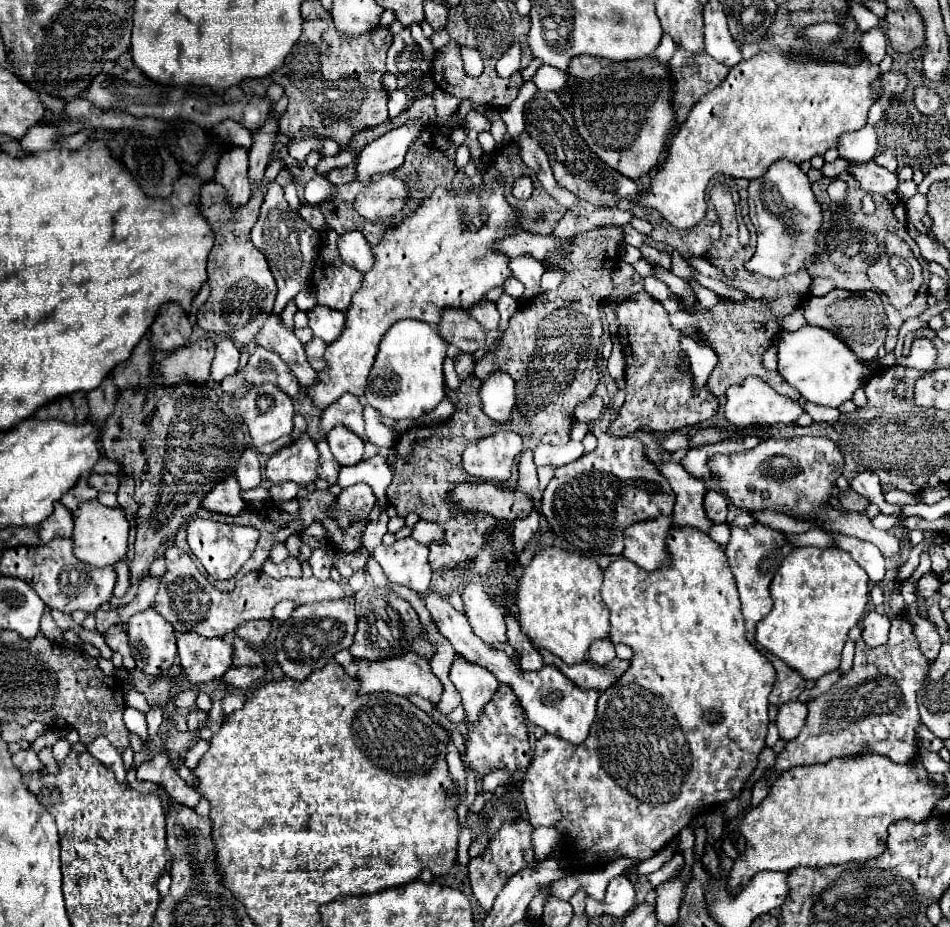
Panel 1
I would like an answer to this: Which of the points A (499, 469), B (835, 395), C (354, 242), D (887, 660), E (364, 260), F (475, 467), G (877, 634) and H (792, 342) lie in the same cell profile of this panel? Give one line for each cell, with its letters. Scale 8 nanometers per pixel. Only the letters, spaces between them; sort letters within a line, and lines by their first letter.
A F
B H
C E
D
G

